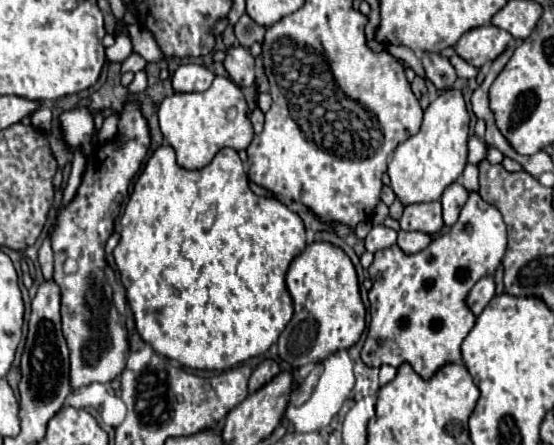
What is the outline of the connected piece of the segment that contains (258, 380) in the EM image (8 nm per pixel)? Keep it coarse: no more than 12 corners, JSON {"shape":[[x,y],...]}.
{"shape":[[261,362],[249,378],[249,394],[279,374],[277,362]]}

